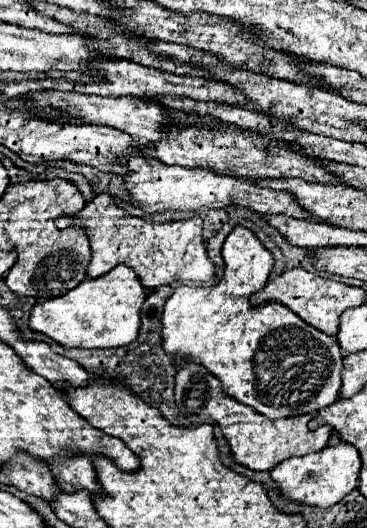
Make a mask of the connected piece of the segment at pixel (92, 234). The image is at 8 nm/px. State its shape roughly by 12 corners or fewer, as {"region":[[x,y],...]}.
{"region":[[101,193],[59,229],[83,227],[87,279],[119,263],[145,289],[211,281],[199,217],[153,223]]}

